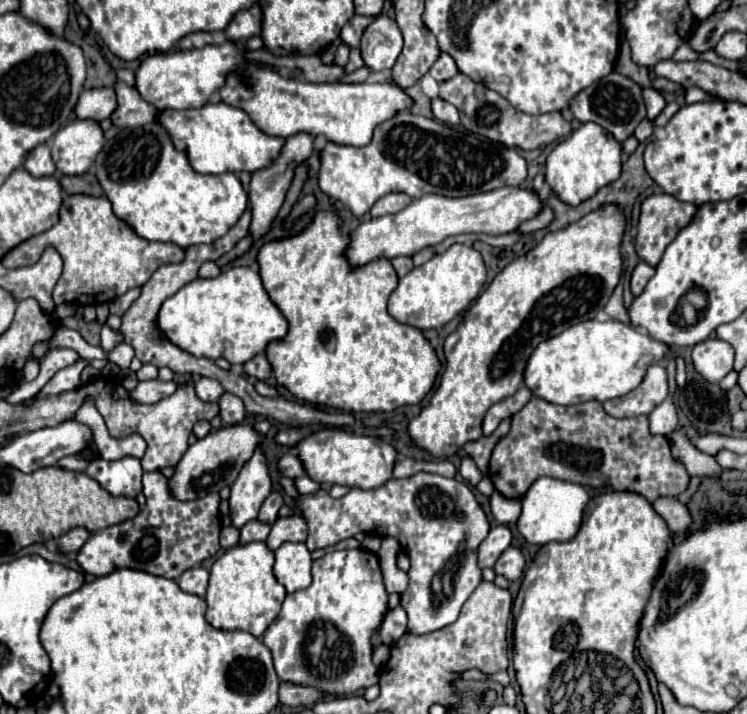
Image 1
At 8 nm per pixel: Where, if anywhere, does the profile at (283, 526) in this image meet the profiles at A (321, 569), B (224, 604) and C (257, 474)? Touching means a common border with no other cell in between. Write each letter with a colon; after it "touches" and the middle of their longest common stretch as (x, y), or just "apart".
A: apart
B: touches (268, 547)
C: apart

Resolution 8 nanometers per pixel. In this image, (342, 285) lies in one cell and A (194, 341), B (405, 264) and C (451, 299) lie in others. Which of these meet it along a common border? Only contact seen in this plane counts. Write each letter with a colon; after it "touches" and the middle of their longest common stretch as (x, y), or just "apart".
A: touches (276, 306)
B: touches (394, 269)
C: touches (394, 317)

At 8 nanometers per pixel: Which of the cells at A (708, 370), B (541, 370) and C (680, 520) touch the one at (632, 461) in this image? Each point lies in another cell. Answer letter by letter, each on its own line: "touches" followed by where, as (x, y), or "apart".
A: apart
B: touches (566, 405)
C: touches (664, 496)

